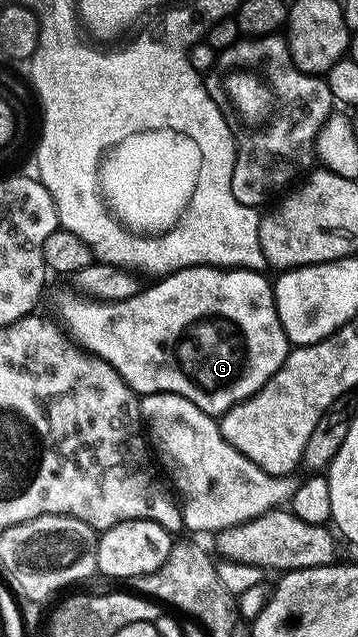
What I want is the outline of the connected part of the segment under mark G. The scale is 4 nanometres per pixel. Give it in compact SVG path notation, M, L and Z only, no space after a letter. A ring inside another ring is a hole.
M184 267L123 301L103 303L81 293L65 295L57 303L57 311L69 339L82 351L115 368L138 396L178 394L194 402L203 413L220 417L236 403L250 399L281 368L291 350L279 321L273 283L265 277L262 272L244 269Z

